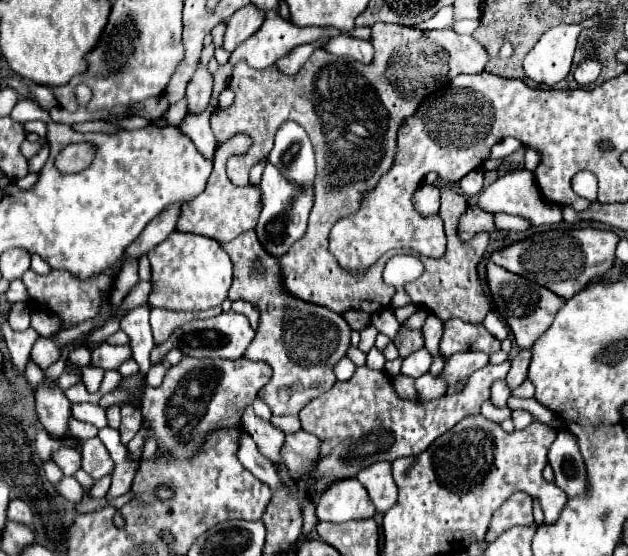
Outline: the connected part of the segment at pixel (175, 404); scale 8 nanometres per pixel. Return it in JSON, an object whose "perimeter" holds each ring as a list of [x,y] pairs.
{"perimeter":[[[183,357],[177,365],[169,367],[161,387],[145,389],[143,417],[151,419],[159,449],[171,449],[177,457],[191,457],[211,429],[237,427],[243,409],[253,403],[257,391],[269,379],[271,367],[265,361],[249,361],[245,357],[235,361]]]}

